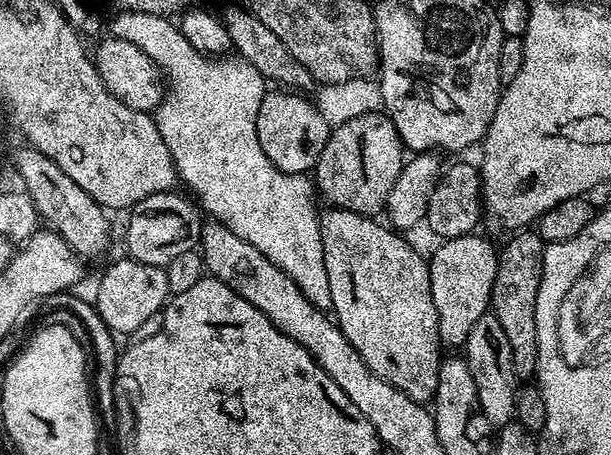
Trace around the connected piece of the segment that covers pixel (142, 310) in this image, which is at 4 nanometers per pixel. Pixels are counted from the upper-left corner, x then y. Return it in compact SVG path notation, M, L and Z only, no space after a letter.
M132 259L124 260L113 262L104 271L103 278L95 289L95 297L93 296L96 311L115 335L128 335L136 331L149 315L162 310L169 300L166 268L150 266L149 263Z

